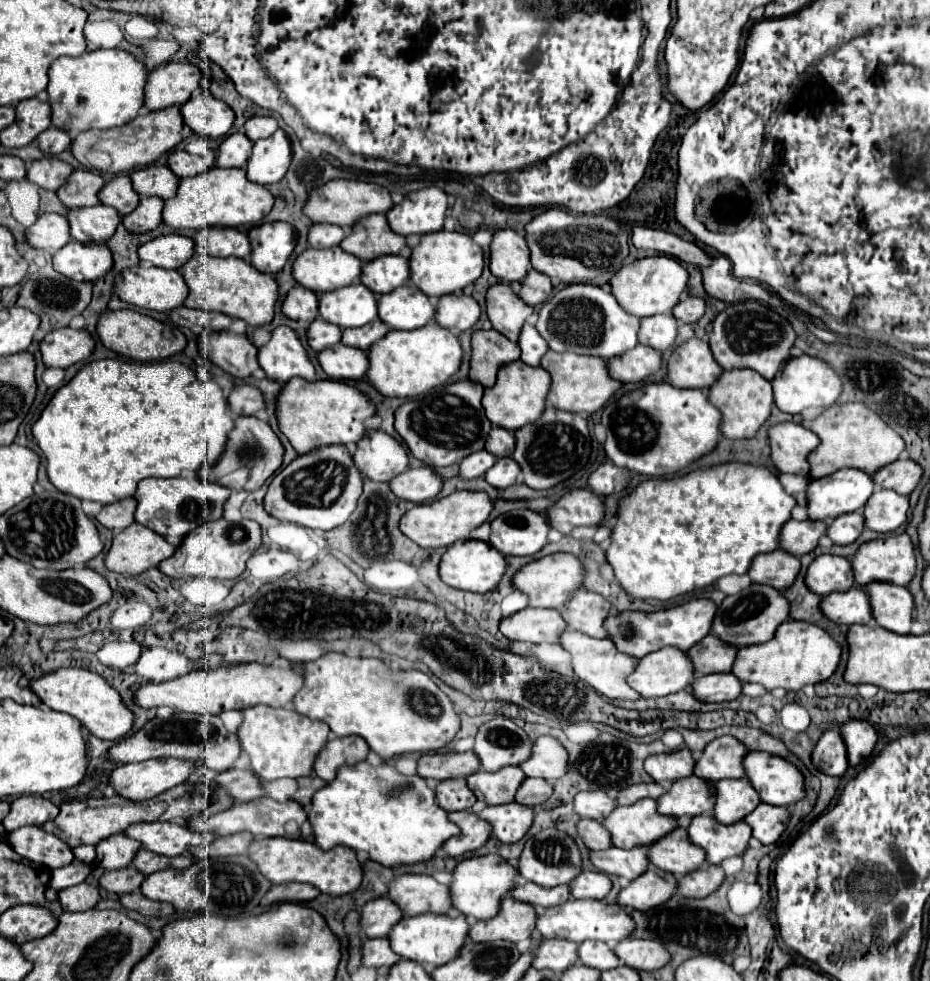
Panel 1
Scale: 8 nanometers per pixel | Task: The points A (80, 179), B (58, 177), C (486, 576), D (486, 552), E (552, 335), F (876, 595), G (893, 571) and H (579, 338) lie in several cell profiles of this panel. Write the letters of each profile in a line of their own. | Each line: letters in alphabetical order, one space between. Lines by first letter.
A
B
C D
E H
F
G

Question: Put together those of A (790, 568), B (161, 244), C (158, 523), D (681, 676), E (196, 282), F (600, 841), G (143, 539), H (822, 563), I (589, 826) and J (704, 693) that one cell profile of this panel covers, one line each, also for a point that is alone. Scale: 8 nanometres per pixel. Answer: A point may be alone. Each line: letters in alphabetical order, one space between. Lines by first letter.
A
B
C
D
E
F I
G
H
J

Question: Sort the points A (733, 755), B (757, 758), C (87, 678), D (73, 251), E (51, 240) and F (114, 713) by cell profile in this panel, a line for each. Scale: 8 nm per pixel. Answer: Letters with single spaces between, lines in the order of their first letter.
A
B
C F
D
E

